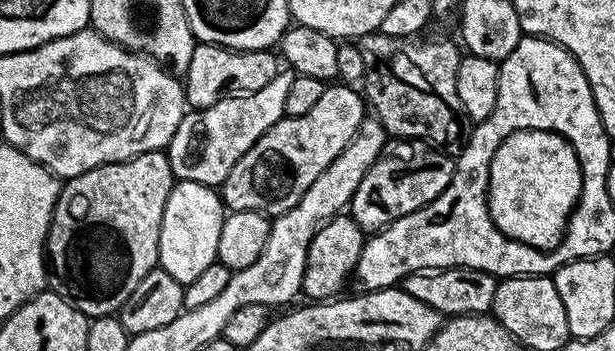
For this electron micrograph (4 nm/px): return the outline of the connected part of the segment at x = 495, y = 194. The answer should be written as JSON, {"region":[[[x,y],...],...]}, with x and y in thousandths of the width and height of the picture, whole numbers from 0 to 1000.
{"region":[[[849,359],[849,365],[829,370],[807,410],[807,422],[803,422],[803,433],[800,433],[797,456],[793,456],[793,473],[790,473],[790,524],[787,524],[787,575],[784,575],[784,587],[790,598],[793,632],[810,661],[810,672],[816,672],[823,684],[823,695],[852,695],[855,707],[875,712],[878,741],[881,741],[881,735],[888,735],[888,729],[881,729],[881,712],[891,712],[891,701],[904,695],[904,684],[907,684],[907,667],[911,667],[911,650],[914,650],[914,621],[917,621],[924,587],[927,581],[950,581],[950,547],[953,547],[953,479],[950,479],[950,456],[943,444],[943,427],[937,422],[933,399],[920,376],[907,370],[904,359]]]}

